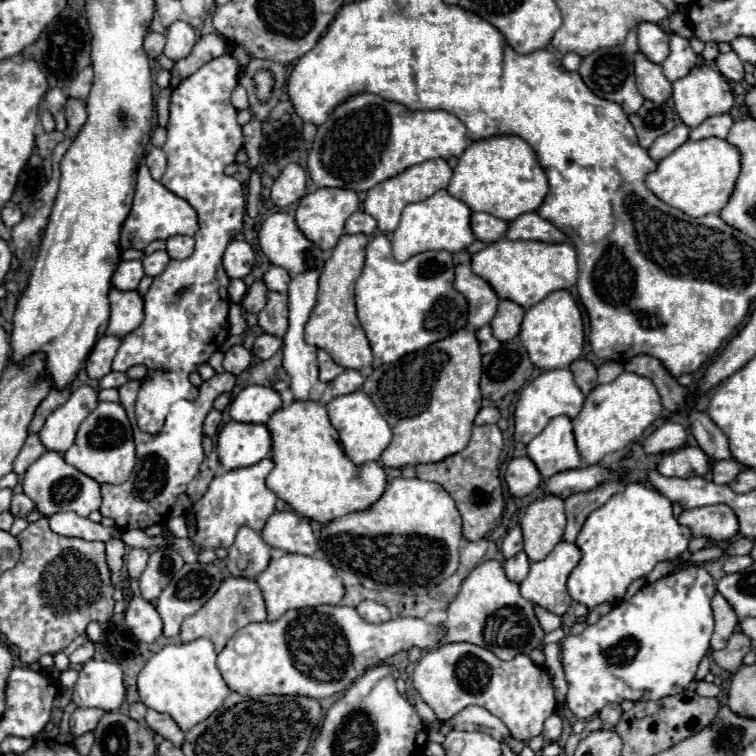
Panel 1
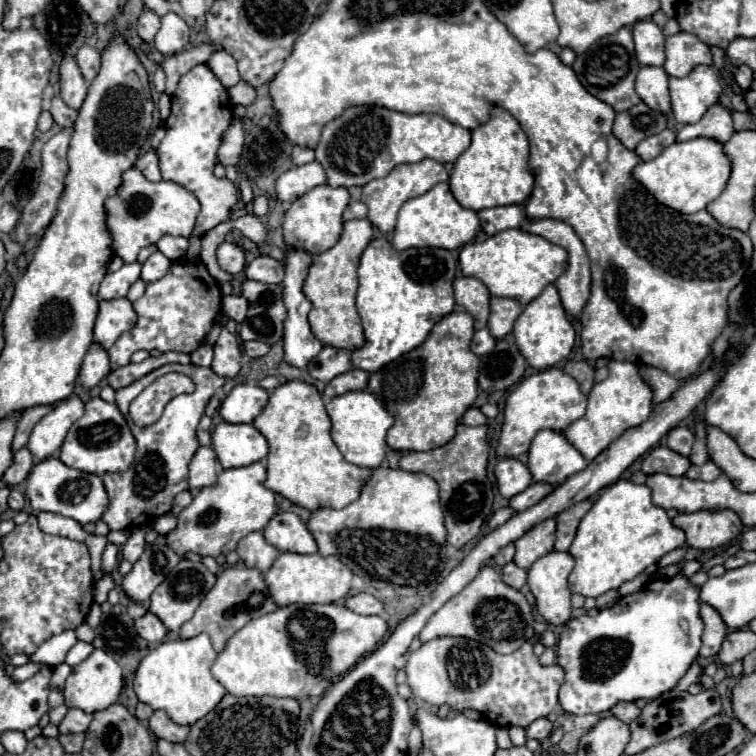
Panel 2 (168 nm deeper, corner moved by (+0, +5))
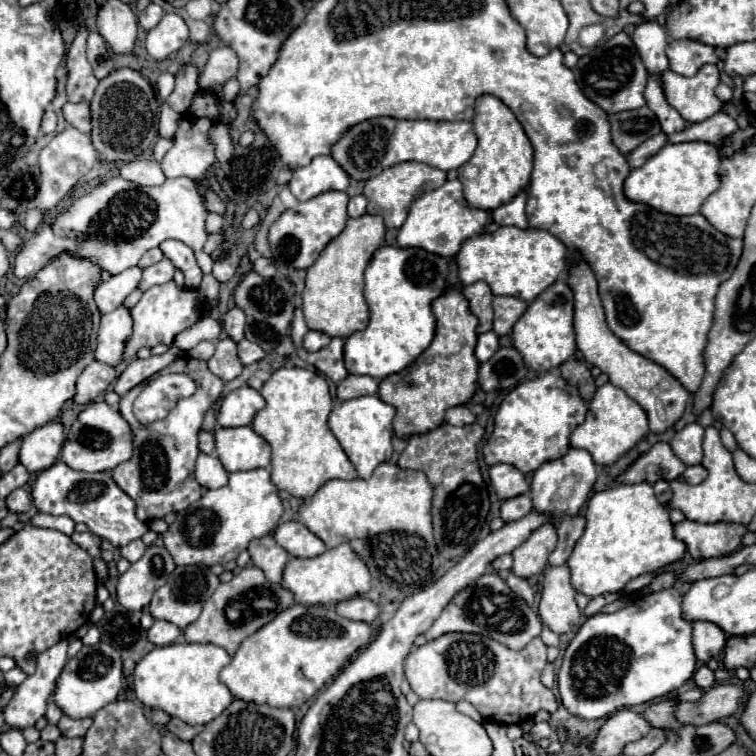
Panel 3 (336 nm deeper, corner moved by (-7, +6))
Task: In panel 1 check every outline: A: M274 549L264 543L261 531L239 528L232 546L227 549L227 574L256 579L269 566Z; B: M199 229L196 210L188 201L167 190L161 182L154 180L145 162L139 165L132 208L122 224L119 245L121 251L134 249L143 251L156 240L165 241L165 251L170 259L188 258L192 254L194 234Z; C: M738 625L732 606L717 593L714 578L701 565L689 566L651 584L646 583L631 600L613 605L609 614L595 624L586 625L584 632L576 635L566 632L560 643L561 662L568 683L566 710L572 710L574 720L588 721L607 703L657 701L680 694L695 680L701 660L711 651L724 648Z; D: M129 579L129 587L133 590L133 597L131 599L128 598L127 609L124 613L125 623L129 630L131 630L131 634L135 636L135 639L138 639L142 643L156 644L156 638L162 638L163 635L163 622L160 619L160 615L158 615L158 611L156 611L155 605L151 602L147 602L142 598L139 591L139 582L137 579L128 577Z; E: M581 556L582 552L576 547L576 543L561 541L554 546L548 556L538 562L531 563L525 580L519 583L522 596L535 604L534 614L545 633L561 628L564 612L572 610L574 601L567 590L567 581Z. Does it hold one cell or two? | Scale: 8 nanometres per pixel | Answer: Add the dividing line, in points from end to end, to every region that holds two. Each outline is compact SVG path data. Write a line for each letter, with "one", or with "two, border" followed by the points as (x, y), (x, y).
A: one
B: two, border (192, 237), (185, 234), (176, 234), (171, 235), (165, 241)
C: two, border (716, 592), (710, 600), (713, 619), (713, 629), (708, 646), (710, 651)
D: one
E: two, border (535, 605), (537, 604), (562, 618)

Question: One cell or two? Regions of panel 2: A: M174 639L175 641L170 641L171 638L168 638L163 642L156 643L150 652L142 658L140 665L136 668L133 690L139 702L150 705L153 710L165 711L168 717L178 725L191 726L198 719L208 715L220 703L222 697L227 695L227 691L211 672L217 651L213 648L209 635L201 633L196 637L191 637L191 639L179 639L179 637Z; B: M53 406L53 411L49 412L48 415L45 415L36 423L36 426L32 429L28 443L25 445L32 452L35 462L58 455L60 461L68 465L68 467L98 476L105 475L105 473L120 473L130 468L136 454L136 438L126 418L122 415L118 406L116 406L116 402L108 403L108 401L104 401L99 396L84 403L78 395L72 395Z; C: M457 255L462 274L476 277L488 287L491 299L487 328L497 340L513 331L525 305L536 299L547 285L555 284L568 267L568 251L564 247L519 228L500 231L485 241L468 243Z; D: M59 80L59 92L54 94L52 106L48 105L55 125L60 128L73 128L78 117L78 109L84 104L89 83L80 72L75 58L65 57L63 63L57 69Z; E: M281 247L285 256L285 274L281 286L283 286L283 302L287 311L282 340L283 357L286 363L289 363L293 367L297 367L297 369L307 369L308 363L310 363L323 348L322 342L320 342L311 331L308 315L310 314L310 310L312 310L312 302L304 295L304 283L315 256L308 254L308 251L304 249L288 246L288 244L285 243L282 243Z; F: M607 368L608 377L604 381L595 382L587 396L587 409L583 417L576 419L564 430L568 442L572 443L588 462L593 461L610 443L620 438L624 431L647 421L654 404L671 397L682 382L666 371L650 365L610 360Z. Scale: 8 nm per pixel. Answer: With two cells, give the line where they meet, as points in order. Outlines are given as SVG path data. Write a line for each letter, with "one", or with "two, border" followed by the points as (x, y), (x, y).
A: one
B: two, border (85, 403), (83, 413), (69, 427), (57, 452), (58, 454)
C: two, border (491, 296), (514, 298), (523, 307)
D: two, border (57, 93), (69, 106), (76, 110)
E: one
F: two, border (640, 365), (638, 367), (639, 374), (651, 389), (654, 403)

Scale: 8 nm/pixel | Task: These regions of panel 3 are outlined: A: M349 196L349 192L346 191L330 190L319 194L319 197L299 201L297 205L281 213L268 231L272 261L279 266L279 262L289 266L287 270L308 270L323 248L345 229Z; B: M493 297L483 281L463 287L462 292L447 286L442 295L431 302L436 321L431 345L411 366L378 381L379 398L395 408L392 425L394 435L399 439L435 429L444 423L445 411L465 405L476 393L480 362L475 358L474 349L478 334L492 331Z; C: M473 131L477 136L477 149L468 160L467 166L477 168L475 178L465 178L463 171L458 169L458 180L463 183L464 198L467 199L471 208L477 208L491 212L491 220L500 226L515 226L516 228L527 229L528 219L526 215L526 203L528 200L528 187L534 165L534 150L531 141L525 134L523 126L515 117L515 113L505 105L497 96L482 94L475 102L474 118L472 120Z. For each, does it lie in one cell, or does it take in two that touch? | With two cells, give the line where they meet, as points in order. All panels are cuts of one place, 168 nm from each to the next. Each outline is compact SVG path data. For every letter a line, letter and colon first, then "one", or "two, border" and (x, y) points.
A: one
B: two, border (462, 292), (468, 304), (468, 309), (477, 320), (475, 330), (478, 333)
C: two, border (526, 190), (521, 189), (511, 199), (498, 205), (491, 212)

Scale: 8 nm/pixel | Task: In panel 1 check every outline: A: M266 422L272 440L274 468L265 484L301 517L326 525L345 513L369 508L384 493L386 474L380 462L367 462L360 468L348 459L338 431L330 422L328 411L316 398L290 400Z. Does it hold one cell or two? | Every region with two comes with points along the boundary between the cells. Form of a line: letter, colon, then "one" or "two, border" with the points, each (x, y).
A: one

